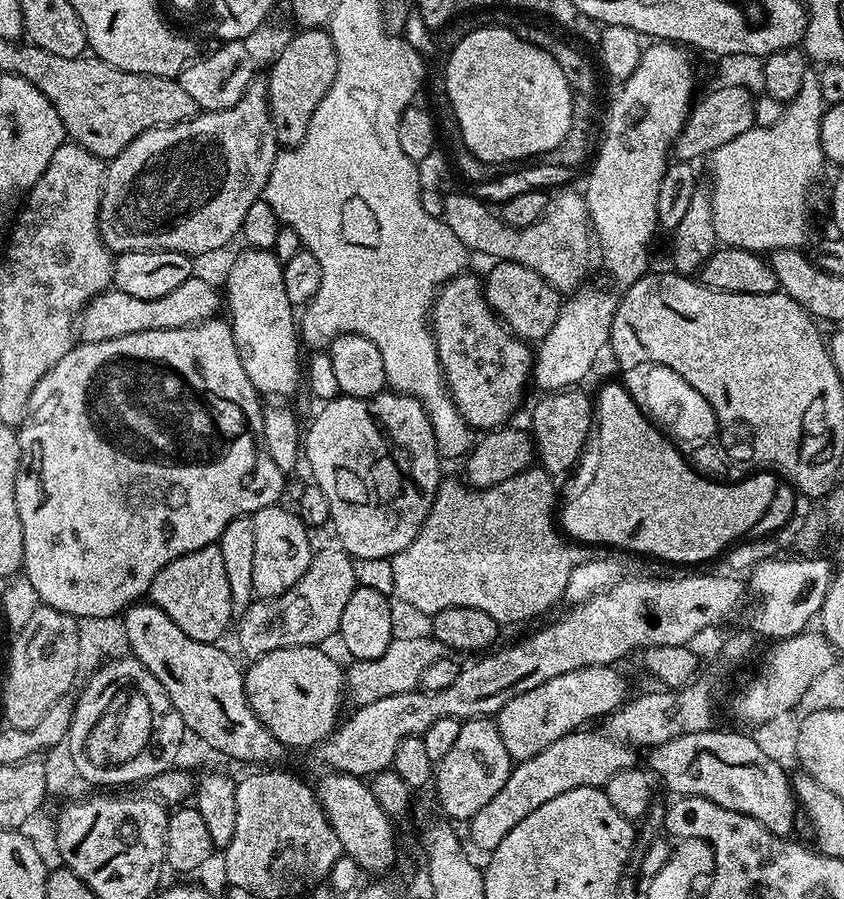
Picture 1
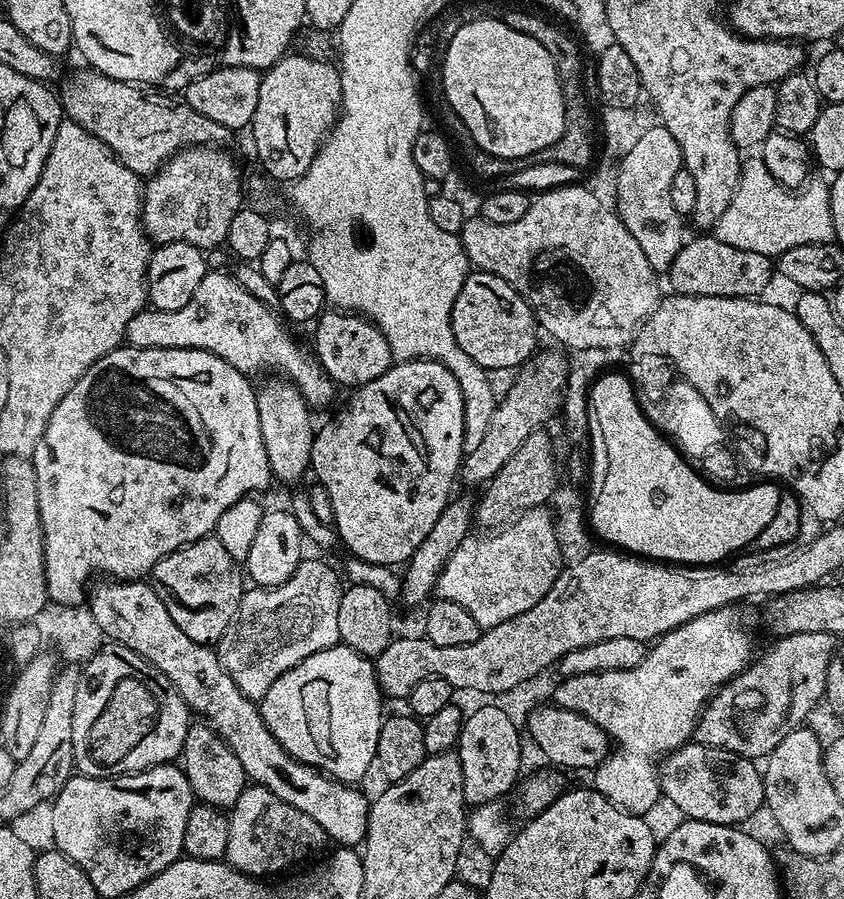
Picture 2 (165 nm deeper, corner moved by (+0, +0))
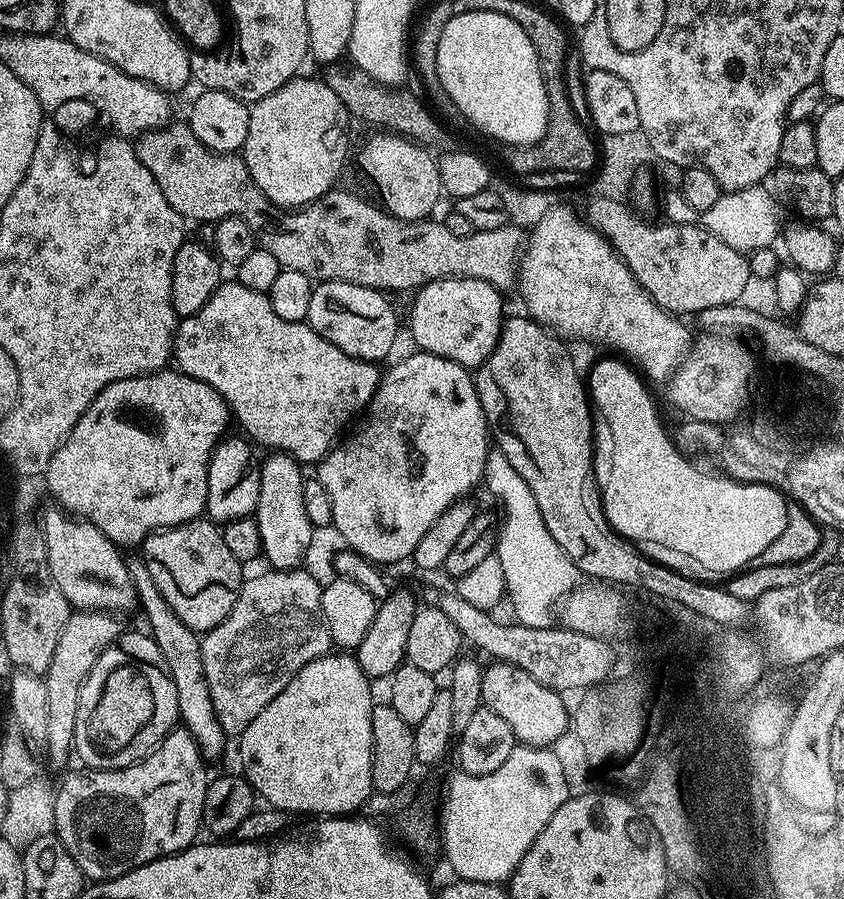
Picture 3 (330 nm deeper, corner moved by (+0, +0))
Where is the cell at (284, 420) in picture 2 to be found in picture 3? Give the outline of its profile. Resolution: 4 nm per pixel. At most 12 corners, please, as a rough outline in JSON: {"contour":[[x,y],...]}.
{"contour":[[286,452],[260,465],[254,519],[273,569],[301,567],[314,529],[305,469]]}

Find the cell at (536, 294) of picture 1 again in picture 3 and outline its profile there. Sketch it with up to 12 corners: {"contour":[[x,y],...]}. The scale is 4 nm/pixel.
{"contour":[[431,280],[411,297],[415,347],[469,370],[504,329],[501,289]]}

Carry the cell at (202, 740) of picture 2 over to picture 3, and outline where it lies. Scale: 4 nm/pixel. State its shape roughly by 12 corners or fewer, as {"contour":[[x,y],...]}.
{"contour":[[143,555],[126,563],[147,631],[166,658],[183,727],[216,760],[218,722],[201,637],[170,610]]}

